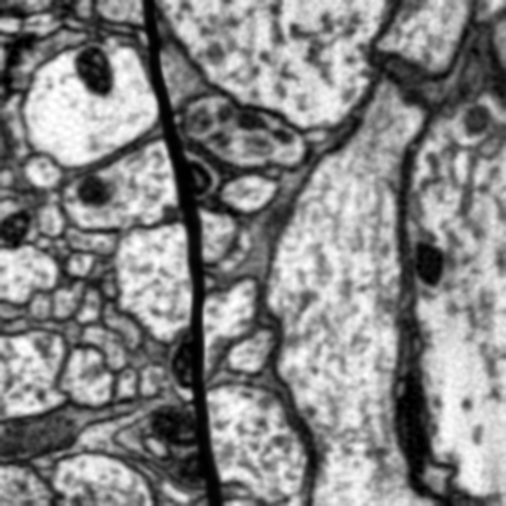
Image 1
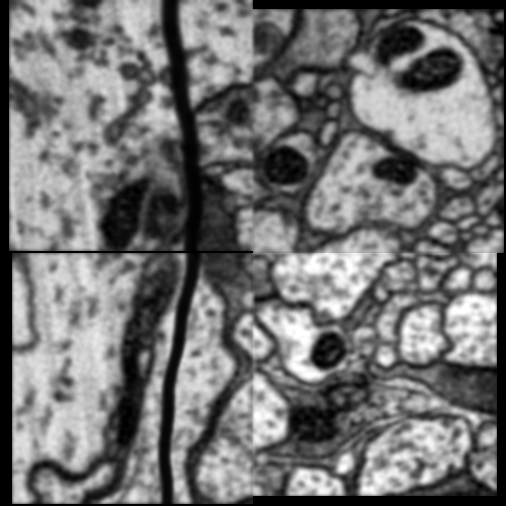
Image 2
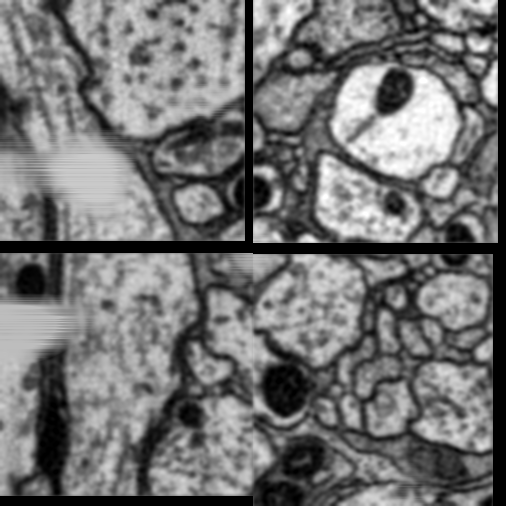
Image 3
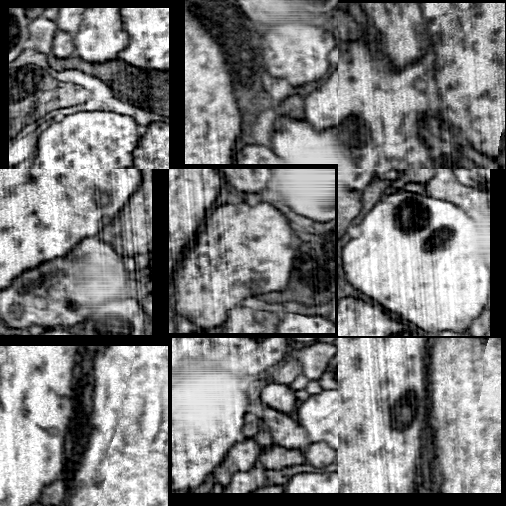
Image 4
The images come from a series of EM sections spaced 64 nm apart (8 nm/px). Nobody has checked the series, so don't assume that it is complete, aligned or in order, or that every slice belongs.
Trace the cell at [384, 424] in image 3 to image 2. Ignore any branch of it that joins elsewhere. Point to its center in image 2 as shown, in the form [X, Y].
[422, 340]

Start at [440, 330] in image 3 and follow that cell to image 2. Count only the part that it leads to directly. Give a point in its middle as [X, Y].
[487, 281]

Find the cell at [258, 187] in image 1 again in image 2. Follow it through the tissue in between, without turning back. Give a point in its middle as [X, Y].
[248, 181]

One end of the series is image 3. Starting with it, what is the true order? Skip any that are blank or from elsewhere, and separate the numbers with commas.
3, 1, 4, 2

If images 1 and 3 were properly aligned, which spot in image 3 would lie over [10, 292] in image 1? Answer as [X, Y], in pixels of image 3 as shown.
[465, 319]

